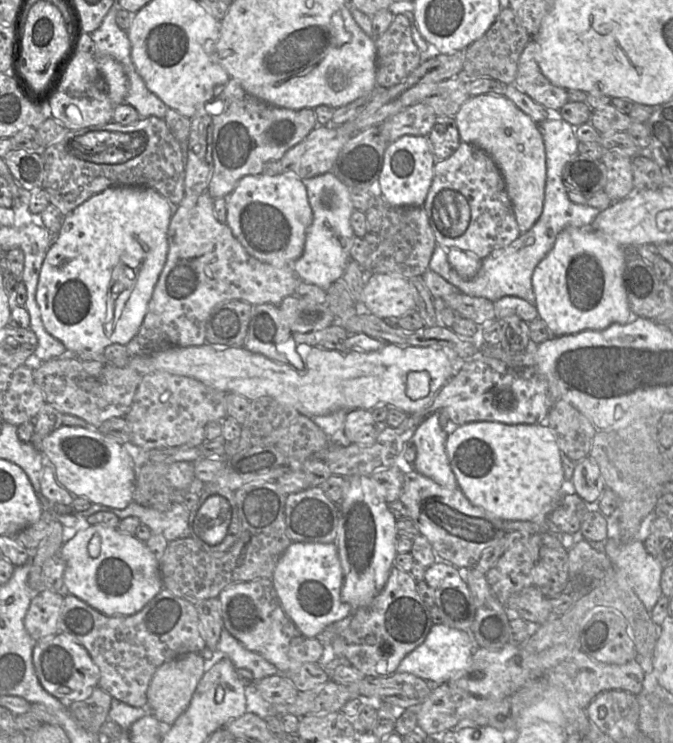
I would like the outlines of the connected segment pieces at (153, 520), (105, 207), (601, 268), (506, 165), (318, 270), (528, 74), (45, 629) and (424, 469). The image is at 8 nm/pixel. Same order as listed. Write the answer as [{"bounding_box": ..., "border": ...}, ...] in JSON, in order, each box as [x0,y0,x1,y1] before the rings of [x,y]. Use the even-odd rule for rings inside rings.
[{"bounding_box":[111,501,190,542],"border":[[[132,501],[126,508],[112,508],[111,512],[120,520],[132,516],[138,517],[141,523],[151,529],[152,534],[161,534],[168,542],[190,536],[190,511],[181,502],[172,504],[165,512],[160,512]]]},{"bounding_box":[36,186,171,362],"border":[[[131,186],[109,187],[96,195],[93,195],[68,215],[64,216],[58,239],[48,249],[42,264],[37,286],[36,301],[46,331],[59,340],[65,346],[69,354],[75,355],[82,360],[106,362],[103,353],[107,346],[114,343],[127,345],[134,337],[136,337],[147,313],[154,288],[167,259],[168,228],[171,217],[171,203],[159,192],[151,187]],[[108,321],[113,324],[111,336],[106,336],[105,334],[105,323]]]},{"bounding_box":[532,227,636,337],"border":[[[567,227],[562,230],[551,251],[539,262],[532,276],[535,307],[553,337],[575,334],[584,330],[603,330],[613,323],[628,324],[636,316],[631,311],[624,285],[626,266],[624,247],[589,227]]]},{"bounding_box":[455,94,547,233],"border":[[[490,94],[469,97],[457,112],[455,121],[460,141],[480,148],[497,164],[505,182],[519,232],[526,233],[538,221],[544,206],[547,168],[545,146],[539,125],[504,95]]]},{"bounding_box":[292,171,355,290],"border":[[[331,171],[303,180],[313,213],[308,228],[302,255],[292,264],[300,281],[314,284],[327,290],[336,280],[341,279],[355,237],[350,223],[354,211],[348,187]]]},{"bounding_box":[514,39,568,111],"border":[[[531,39],[520,55],[514,82],[520,91],[547,110],[559,111],[568,102],[568,92],[549,82],[538,64],[538,45]]]},{"bounding_box":[24,590,63,642],"border":[[[51,590],[36,592],[24,618],[25,629],[35,642],[59,632],[63,600],[62,594]]]},{"bounding_box":[413,413,457,489],"border":[[[438,413],[429,415],[413,435],[417,449],[414,468],[442,487],[456,489],[457,481],[446,452],[448,435],[440,424]]]}]

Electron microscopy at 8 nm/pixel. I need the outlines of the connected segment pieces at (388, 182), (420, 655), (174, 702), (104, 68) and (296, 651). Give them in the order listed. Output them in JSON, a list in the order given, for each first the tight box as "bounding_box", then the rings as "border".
[{"bounding_box":[378,135,436,207],"border":[[[404,135],[387,145],[378,192],[390,204],[399,207],[422,207],[431,187],[436,158],[432,152],[428,136]]]},{"bounding_box":[396,623,474,686],"border":[[[444,623],[433,624],[425,640],[402,659],[396,671],[416,675],[433,686],[468,672],[473,652],[474,648],[469,632]]]},{"bounding_box":[147,653,208,726],"border":[[[189,653],[163,663],[154,673],[147,690],[147,709],[162,724],[171,726],[188,708],[193,693],[208,669],[208,661],[201,654]]]},{"bounding_box":[97,56,129,105],"border":[[[110,56],[97,57],[108,96],[114,105],[124,103],[129,89],[129,80],[120,62]]]},{"bounding_box":[218,578,325,672],"border":[[[272,578],[233,583],[221,591],[218,599],[224,628],[245,648],[262,655],[280,672],[294,670],[306,662],[318,663],[325,655],[321,641],[305,636],[287,616]]]}]

